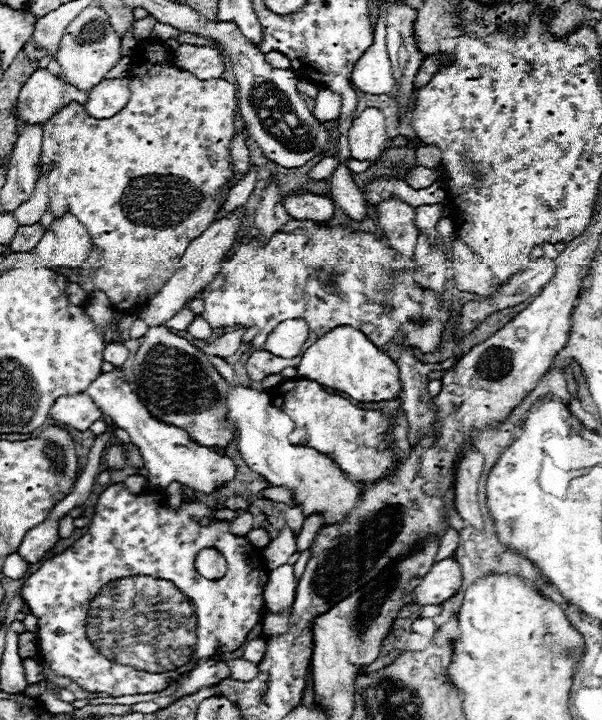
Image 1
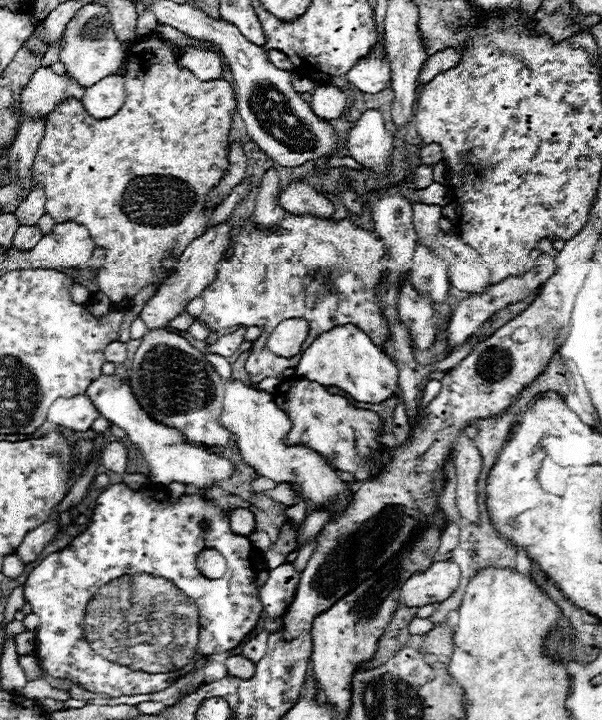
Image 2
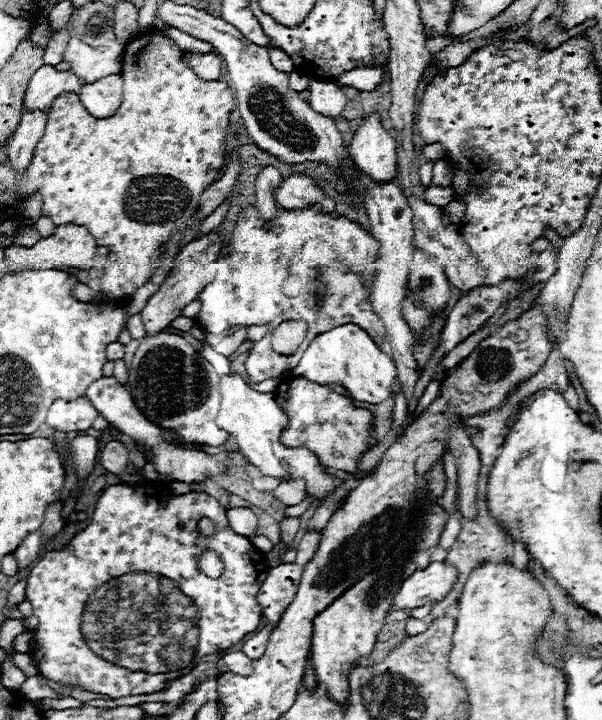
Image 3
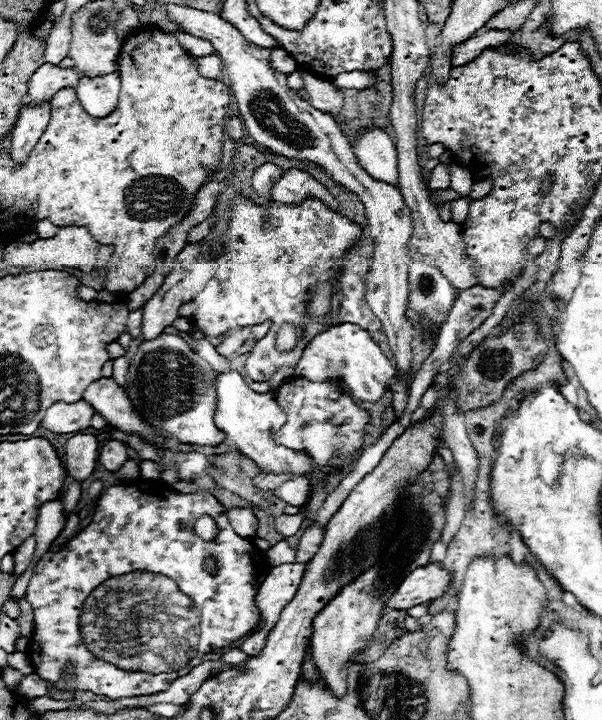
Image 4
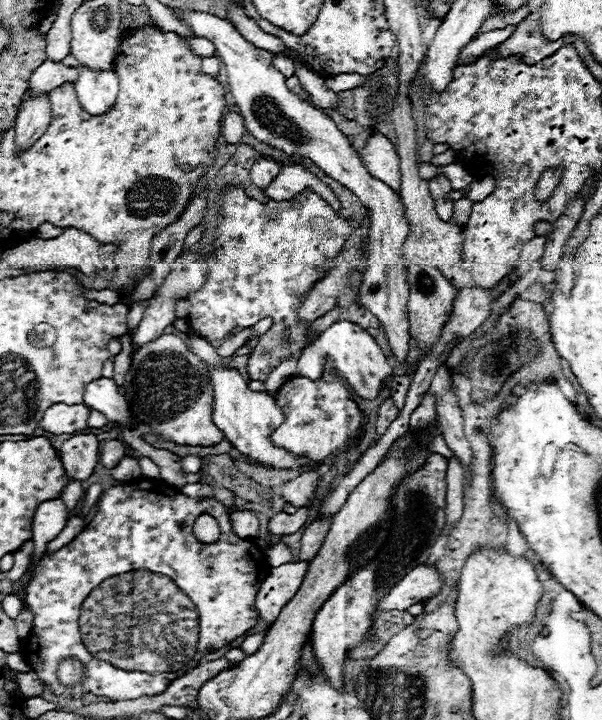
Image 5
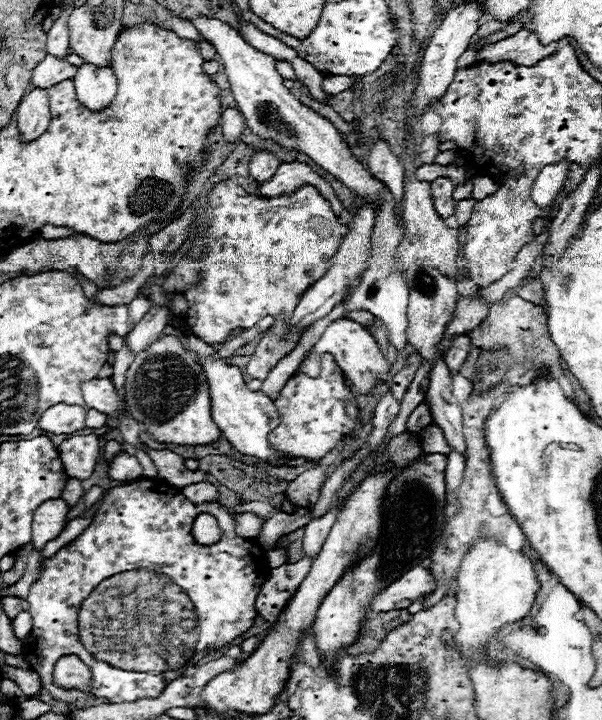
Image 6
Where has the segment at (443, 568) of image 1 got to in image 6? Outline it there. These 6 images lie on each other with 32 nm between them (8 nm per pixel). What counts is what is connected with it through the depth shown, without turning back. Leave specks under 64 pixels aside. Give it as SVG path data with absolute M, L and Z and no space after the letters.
M416 566L410 572L406 572L400 580L392 582L386 590L382 590L374 598L370 612L378 614L378 612L388 612L388 610L404 610L414 600L422 598L424 594L430 594L434 588L436 588L436 582L430 570Z

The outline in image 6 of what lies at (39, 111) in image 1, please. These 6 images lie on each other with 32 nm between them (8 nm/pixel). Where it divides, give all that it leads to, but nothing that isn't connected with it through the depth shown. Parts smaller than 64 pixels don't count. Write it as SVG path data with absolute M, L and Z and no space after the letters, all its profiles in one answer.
M46 56L32 72L30 84L34 88L52 88L62 80L74 80L78 68L72 64L66 64L64 58L54 58L54 56Z

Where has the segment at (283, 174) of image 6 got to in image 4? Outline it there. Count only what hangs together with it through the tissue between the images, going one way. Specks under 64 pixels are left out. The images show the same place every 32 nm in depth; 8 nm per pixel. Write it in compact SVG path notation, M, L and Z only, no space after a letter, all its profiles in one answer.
M288 170L288 174L284 174L272 188L272 198L280 204L304 202L310 196L324 202L330 210L338 210L338 202L328 194L328 190L306 172Z

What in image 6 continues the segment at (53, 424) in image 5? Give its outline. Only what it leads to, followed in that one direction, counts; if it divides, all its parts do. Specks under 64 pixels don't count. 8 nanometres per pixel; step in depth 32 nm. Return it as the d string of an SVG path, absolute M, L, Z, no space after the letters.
M64 402L54 404L52 408L44 410L44 416L40 416L38 428L52 434L72 434L82 430L86 428L86 408L68 406Z

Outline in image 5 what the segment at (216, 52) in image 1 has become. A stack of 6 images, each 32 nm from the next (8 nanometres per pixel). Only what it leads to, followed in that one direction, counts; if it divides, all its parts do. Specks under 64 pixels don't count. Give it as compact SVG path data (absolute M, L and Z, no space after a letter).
M210 56L210 58L204 58L202 60L202 72L216 78L218 72L220 72L220 60L216 56Z

